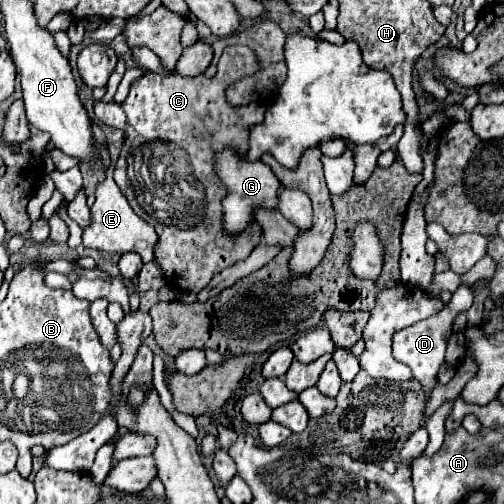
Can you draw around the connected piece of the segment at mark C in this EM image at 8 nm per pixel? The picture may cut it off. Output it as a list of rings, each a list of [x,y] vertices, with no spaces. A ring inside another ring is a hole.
[[[231,46],[231,54],[225,52],[217,76],[207,80],[203,74],[195,78],[185,78],[179,74],[173,76],[161,76],[161,74],[145,74],[139,80],[131,84],[129,96],[125,102],[95,102],[95,116],[107,124],[125,130],[127,140],[123,144],[121,156],[117,160],[117,168],[113,172],[113,180],[123,190],[125,198],[129,200],[135,214],[139,214],[147,224],[151,224],[157,232],[157,244],[155,244],[155,262],[163,268],[163,274],[167,284],[189,292],[189,290],[203,290],[209,280],[223,268],[247,258],[251,250],[261,240],[261,226],[251,220],[251,224],[231,236],[223,230],[223,198],[227,196],[227,190],[221,182],[221,178],[215,172],[215,154],[223,152],[227,148],[235,150],[239,156],[245,156],[249,150],[249,128],[253,124],[263,122],[265,106],[261,104],[247,104],[247,106],[231,106],[225,98],[225,110],[223,110],[223,88],[229,84],[251,76],[259,70],[259,60],[255,52],[247,46]]]

